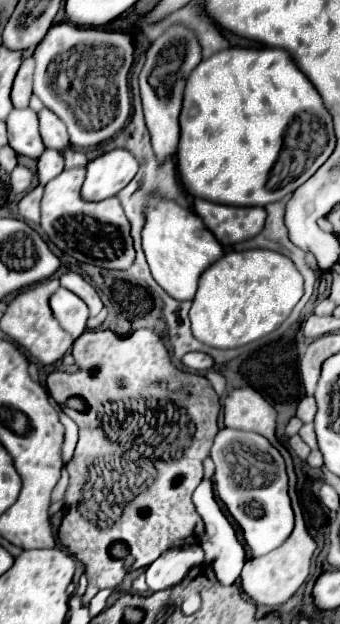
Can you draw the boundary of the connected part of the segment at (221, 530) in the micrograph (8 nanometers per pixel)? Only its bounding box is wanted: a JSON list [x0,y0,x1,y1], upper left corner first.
[193,480,245,584]

